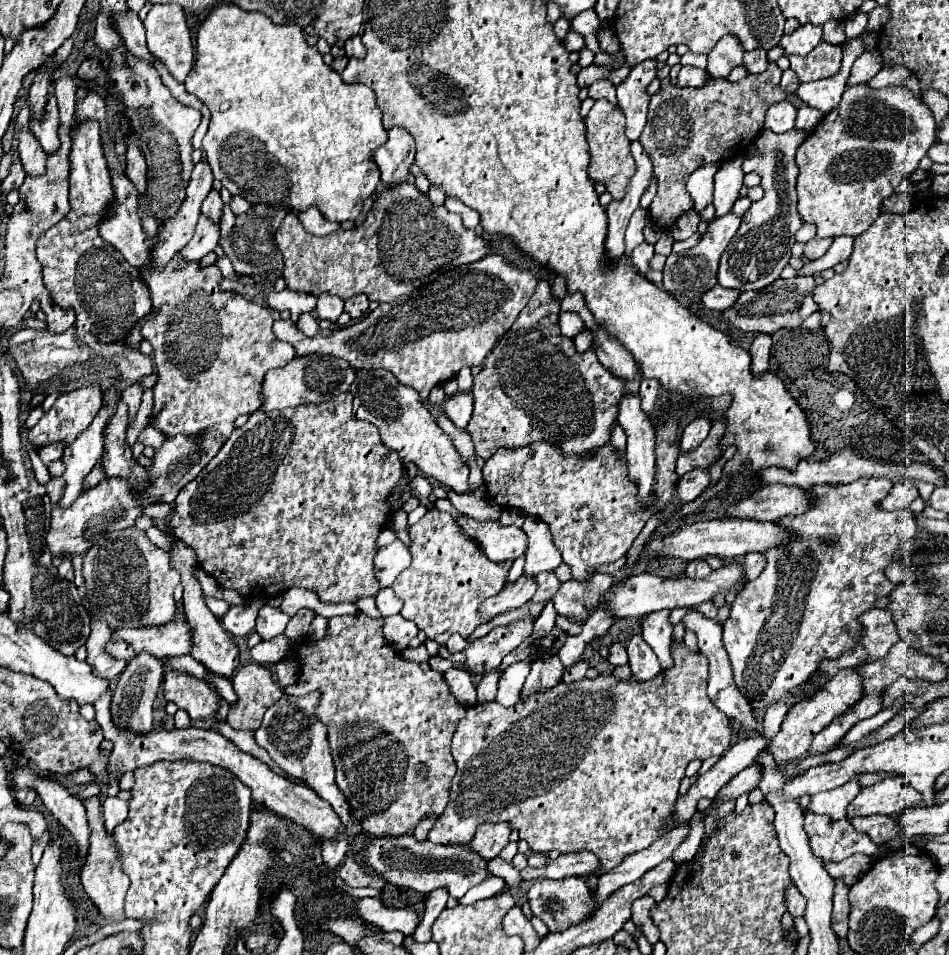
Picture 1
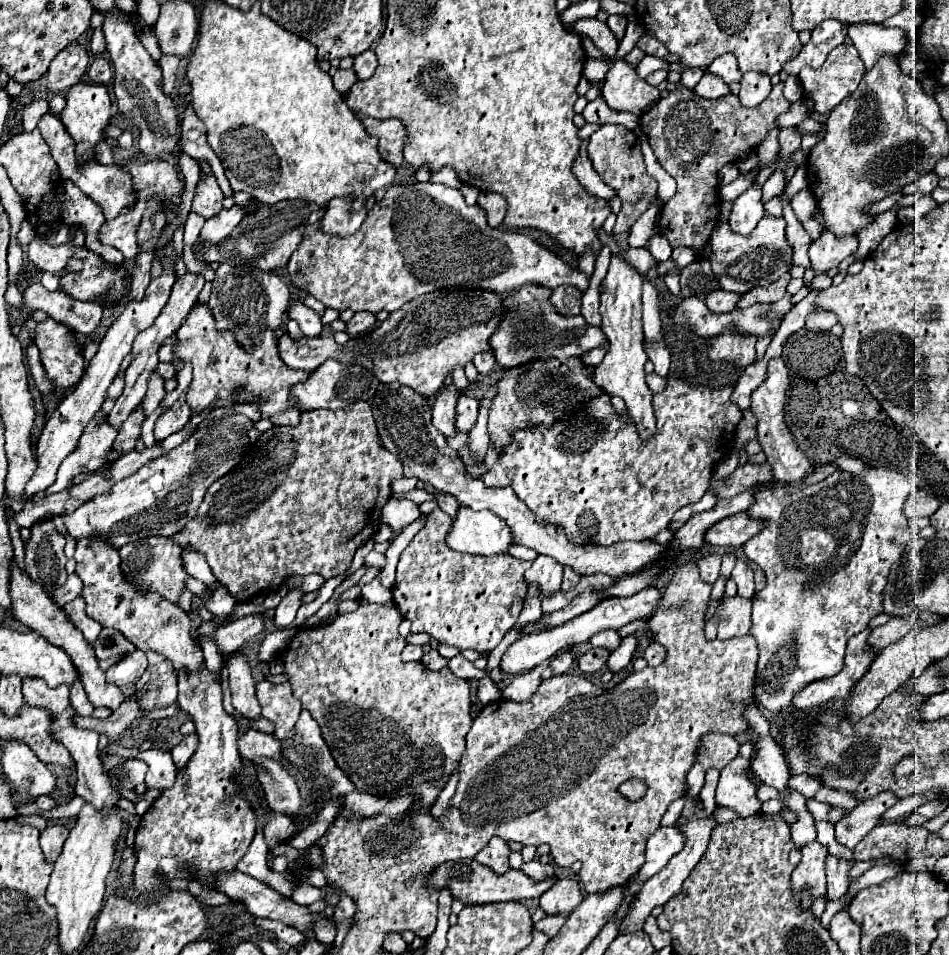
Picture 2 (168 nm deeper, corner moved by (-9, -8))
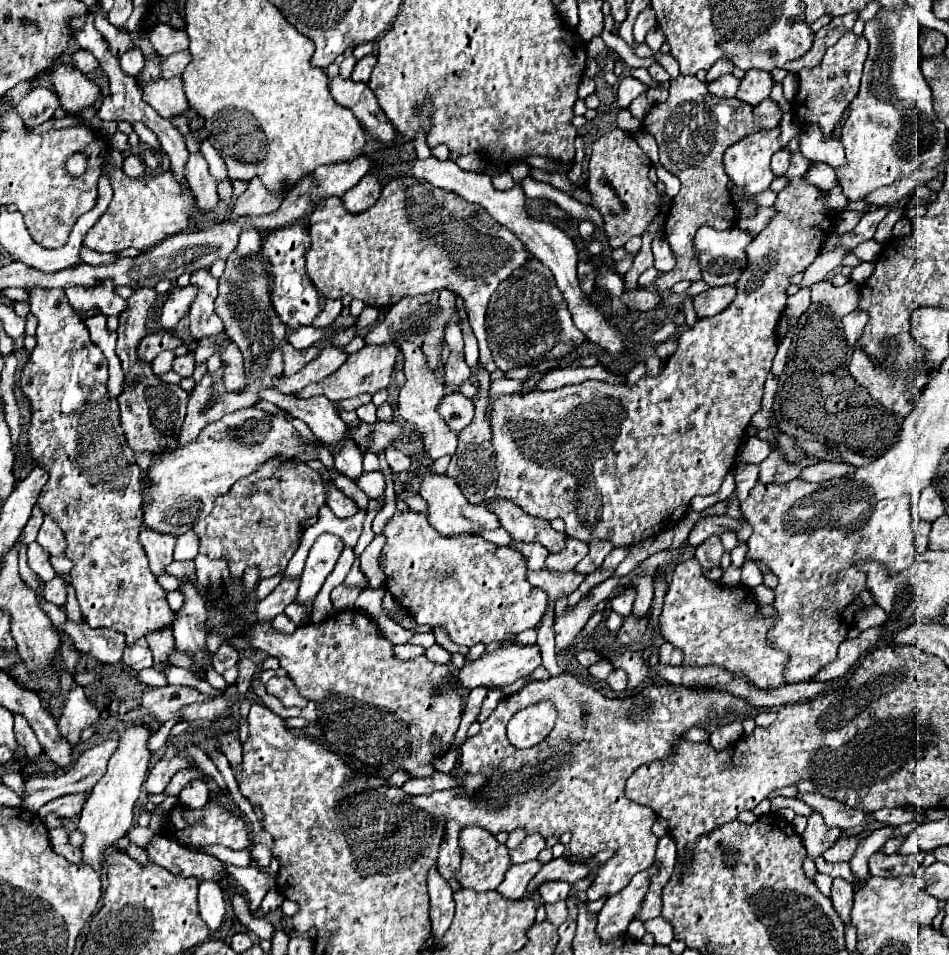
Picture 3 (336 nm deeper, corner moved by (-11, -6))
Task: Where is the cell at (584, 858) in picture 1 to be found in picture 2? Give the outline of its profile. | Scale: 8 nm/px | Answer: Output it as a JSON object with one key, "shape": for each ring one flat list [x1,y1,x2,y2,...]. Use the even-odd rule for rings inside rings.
{"shape":[[532,860,532,862,526,862,522,866,522,872,526,876,530,876,532,880,546,880,546,878,556,878,556,872,554,872,554,866,552,864,540,864,538,860]]}

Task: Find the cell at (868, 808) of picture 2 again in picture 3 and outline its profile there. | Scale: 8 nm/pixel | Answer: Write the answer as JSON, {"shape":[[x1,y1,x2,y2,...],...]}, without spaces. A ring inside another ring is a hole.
{"shape":[[856,836,844,838,844,840,836,842,830,850,826,850,824,858,826,858,826,862,850,862,856,848,858,848,858,838]]}

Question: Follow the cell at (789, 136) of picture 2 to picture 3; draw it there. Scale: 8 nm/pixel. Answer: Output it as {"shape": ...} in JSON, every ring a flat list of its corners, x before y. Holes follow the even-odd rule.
{"shape":[[782,148,780,152,776,152,772,156,772,172,774,176,784,176,788,170,788,162,790,162,790,150]]}

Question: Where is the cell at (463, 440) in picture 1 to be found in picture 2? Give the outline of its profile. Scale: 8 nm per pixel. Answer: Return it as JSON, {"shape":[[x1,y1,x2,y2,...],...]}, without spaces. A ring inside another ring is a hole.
{"shape":[[450,388,450,390,442,390,434,404,432,404,432,420,434,426,446,436,446,438,454,438,458,434,456,426,454,426,454,410,456,410,456,400,458,400,458,390]]}

